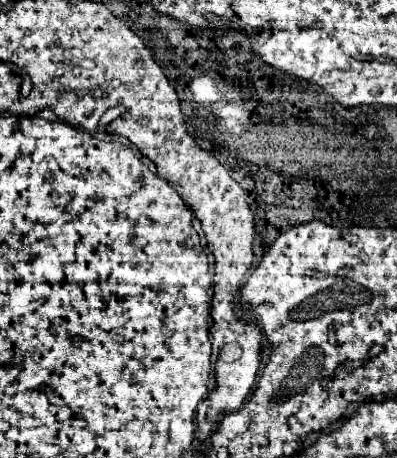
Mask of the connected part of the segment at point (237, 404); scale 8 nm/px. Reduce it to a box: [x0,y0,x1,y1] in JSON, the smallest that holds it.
[198,360,260,436]

